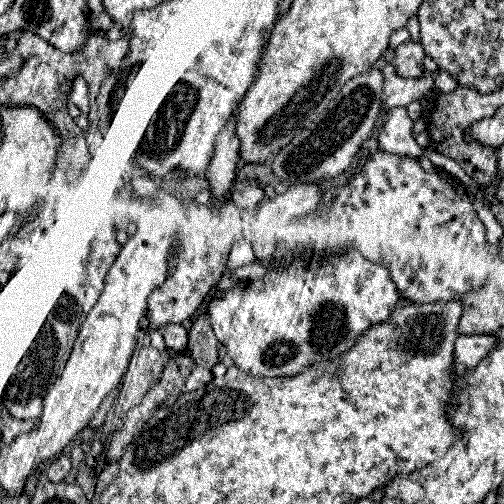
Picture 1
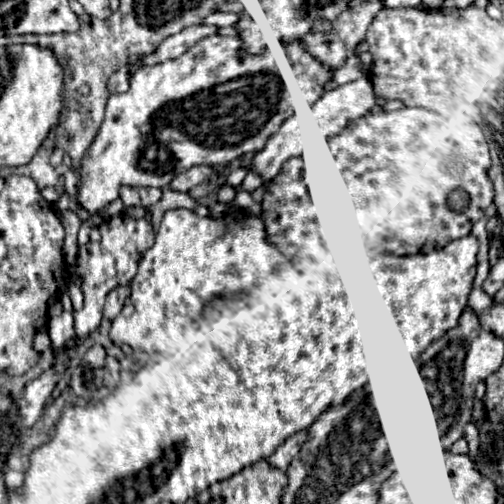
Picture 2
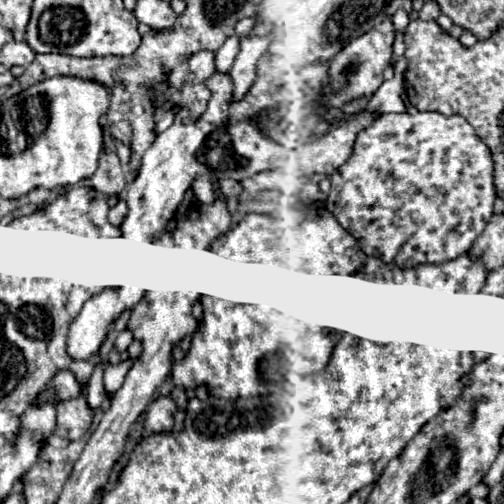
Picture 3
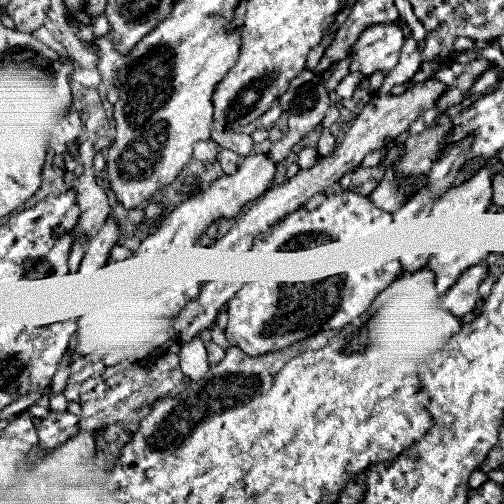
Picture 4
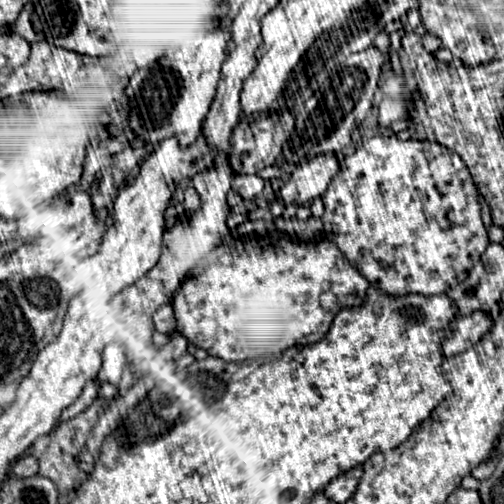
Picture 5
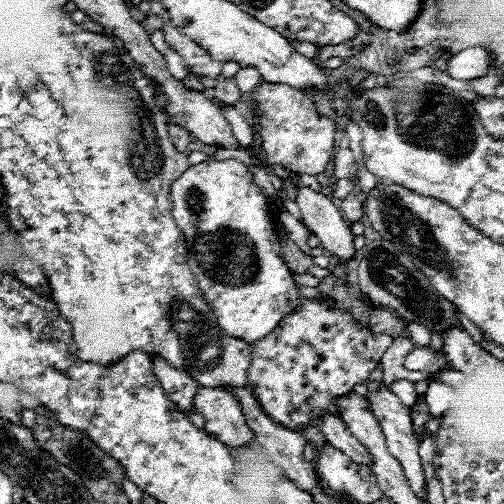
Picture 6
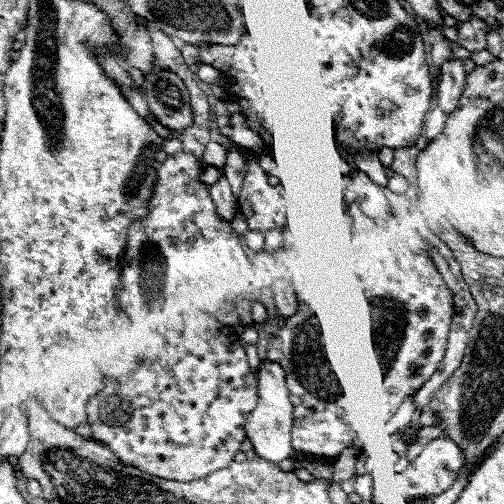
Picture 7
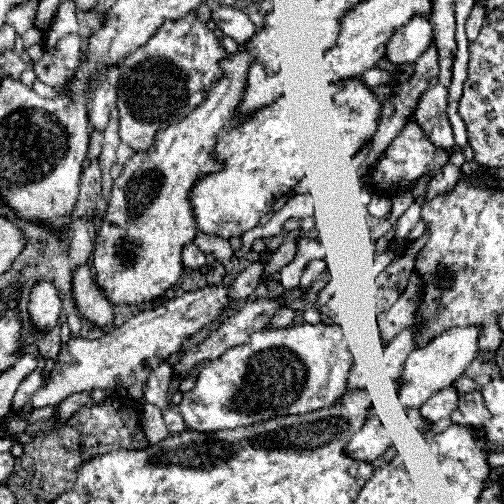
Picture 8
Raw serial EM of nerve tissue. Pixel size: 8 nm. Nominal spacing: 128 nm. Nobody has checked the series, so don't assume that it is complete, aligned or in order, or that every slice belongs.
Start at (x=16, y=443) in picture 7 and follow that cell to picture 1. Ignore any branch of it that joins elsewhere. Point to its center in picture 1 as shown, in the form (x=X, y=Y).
(x=468, y=349)

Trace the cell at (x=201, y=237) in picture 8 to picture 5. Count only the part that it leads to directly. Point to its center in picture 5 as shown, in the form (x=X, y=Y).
(x=247, y=185)

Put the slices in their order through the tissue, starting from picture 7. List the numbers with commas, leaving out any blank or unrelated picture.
7, 2, 3, 5, 1, 6, 4, 8

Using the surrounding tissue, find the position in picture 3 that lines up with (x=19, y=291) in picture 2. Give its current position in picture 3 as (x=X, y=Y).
(x=80, y=345)

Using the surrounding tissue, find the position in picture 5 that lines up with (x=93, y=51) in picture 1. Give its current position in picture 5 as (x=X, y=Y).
(x=110, y=53)

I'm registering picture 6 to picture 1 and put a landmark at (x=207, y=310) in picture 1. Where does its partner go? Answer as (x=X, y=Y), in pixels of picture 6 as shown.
(x=246, y=142)

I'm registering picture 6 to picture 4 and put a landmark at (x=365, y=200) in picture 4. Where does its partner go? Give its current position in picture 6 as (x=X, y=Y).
(x=281, y=316)

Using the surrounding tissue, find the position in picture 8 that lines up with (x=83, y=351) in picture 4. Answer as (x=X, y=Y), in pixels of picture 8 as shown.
(x=39, y=392)

